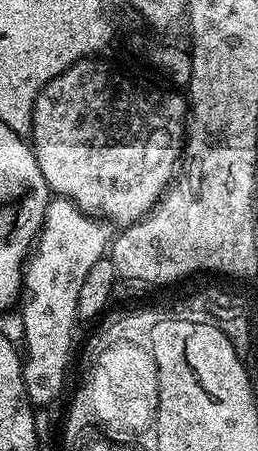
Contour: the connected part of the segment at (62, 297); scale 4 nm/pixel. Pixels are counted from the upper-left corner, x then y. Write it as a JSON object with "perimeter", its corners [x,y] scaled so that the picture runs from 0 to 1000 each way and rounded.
{"perimeter":[[[202,441],[182,457],[151,521],[136,525],[89,596],[81,698],[89,703],[85,769],[97,774],[89,845],[105,885],[136,900],[198,900],[244,869],[260,805],[275,798],[275,752],[291,745],[298,643],[345,608],[360,581],[403,574],[422,550],[419,499],[360,488],[283,448]]]}

